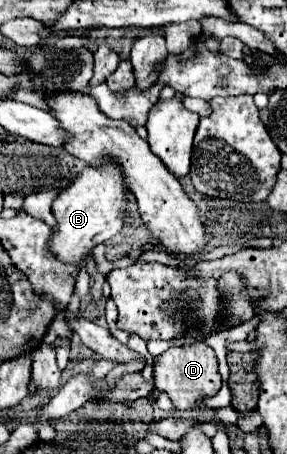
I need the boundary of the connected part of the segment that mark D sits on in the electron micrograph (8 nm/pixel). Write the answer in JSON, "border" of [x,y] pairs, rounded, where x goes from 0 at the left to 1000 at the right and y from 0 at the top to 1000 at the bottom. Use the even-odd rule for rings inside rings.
{"border":[[[690,747],[655,760],[627,760],[627,764],[592,764],[585,773],[544,786],[537,844],[551,861],[585,866],[606,896],[620,901],[669,896],[690,879],[739,874],[767,857],[767,822],[760,822],[760,795],[753,795],[746,769],[725,764],[711,747]]]}

